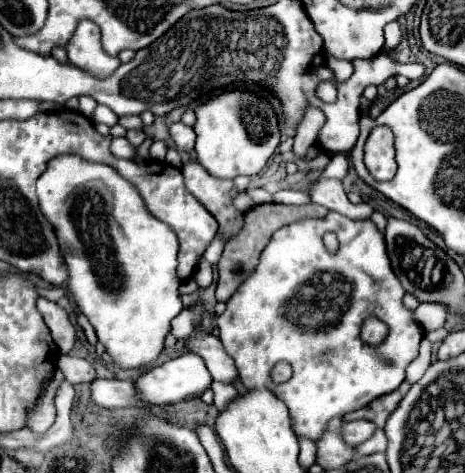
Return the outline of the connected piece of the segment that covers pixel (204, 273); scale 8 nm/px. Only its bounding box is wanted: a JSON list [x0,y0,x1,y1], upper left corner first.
[194,257,213,288]

